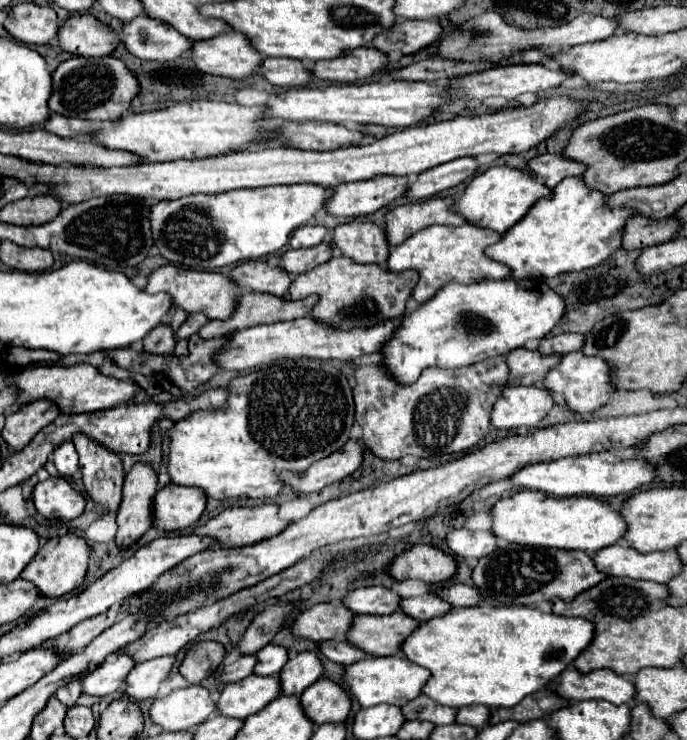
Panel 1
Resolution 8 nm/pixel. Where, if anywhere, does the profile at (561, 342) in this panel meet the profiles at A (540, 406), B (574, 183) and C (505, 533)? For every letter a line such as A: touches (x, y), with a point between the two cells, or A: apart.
A: apart
B: apart
C: apart

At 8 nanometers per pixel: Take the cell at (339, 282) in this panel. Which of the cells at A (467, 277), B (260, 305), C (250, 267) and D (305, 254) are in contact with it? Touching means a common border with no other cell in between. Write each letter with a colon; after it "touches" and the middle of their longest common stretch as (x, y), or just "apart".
A: touches (407, 269)
B: touches (306, 297)
C: touches (289, 286)
D: touches (314, 267)

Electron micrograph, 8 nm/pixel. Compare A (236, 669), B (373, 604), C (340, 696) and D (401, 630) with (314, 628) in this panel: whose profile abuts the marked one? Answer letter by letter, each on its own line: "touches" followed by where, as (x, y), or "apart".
A: apart
B: touches (347, 609)
C: apart
D: touches (349, 626)

